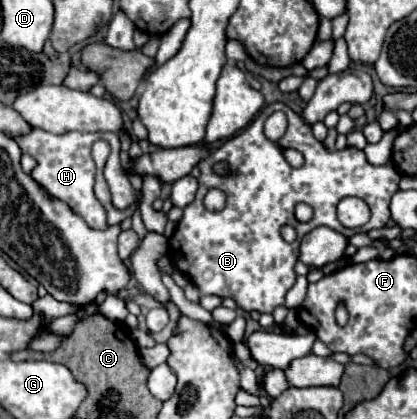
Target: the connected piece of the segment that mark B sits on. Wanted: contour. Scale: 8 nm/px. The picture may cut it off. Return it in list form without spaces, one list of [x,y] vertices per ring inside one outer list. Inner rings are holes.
[[[275,102],[265,106],[259,116],[237,136],[229,138],[221,148],[213,150],[205,160],[199,162],[199,190],[195,200],[183,208],[183,218],[179,220],[175,234],[169,238],[169,246],[173,250],[173,262],[177,266],[177,270],[187,276],[203,296],[207,294],[215,294],[215,296],[231,296],[237,306],[241,306],[245,312],[273,312],[277,306],[283,304],[287,290],[295,284],[295,262],[297,262],[297,254],[299,254],[299,242],[301,238],[311,232],[317,226],[329,226],[329,228],[337,228],[341,234],[345,234],[347,238],[357,234],[357,232],[369,232],[373,228],[383,228],[389,220],[391,220],[391,212],[389,212],[389,200],[391,196],[397,192],[399,188],[399,180],[401,174],[393,168],[393,166],[373,166],[367,162],[367,156],[363,150],[359,148],[351,148],[347,146],[345,150],[327,150],[319,140],[315,140],[311,126],[307,126],[299,114],[295,114],[289,106]],[[273,110],[281,110],[287,114],[287,132],[285,136],[279,140],[279,146],[273,144],[265,134],[263,134],[263,124],[267,120],[267,116]],[[281,148],[295,148],[303,154],[305,164],[301,168],[291,168],[287,164],[287,160],[281,154]],[[217,162],[225,162],[229,166],[229,174],[221,176],[213,170],[213,166]],[[211,188],[219,188],[227,194],[227,204],[221,212],[209,212],[203,206],[203,198]],[[345,196],[359,196],[367,202],[367,206],[371,208],[371,220],[361,226],[361,228],[343,228],[341,222],[337,220],[337,204],[341,198]],[[299,202],[305,202],[313,208],[313,218],[309,222],[299,222],[295,220],[295,206]],[[289,224],[297,230],[297,240],[293,244],[287,244],[279,230],[281,226]]]

